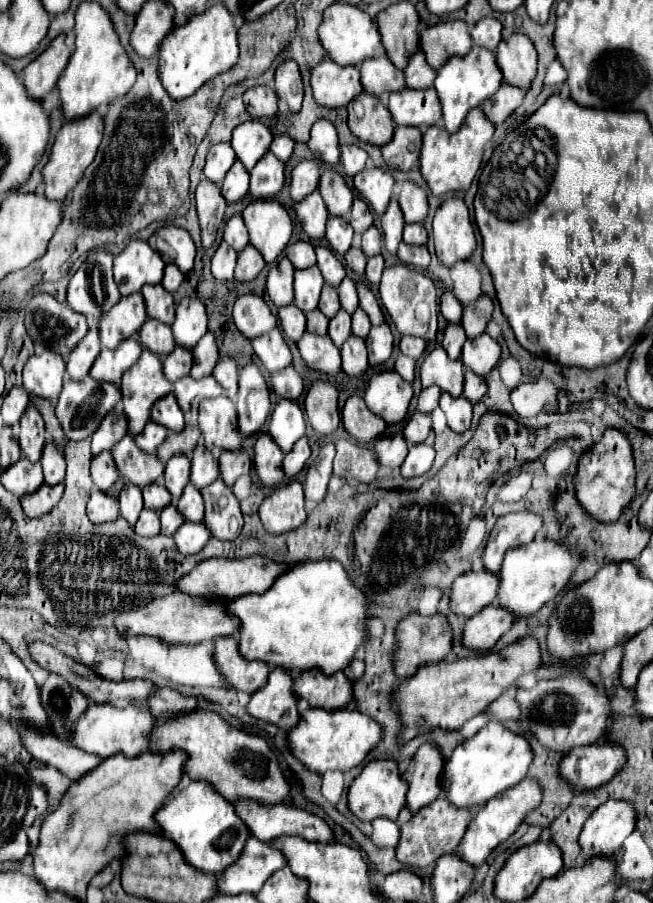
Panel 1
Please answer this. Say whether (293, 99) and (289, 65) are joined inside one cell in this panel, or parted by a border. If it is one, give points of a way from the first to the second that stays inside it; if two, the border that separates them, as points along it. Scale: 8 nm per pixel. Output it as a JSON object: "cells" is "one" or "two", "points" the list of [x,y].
{"cells":"one","points":[[288,96]]}

